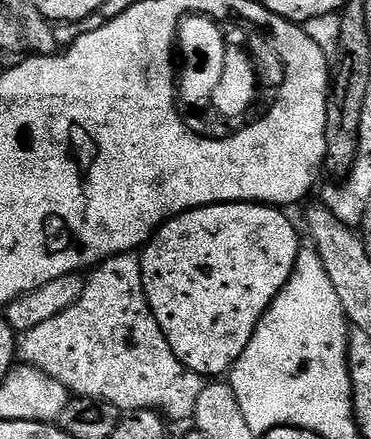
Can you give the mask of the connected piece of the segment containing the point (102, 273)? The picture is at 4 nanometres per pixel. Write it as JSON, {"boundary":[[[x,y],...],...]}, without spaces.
{"boundary":[[[124,252],[120,256],[111,256],[109,260],[105,260],[104,263],[98,264],[91,269],[84,280],[82,294],[78,298],[78,302],[74,302],[74,306],[62,310],[62,314],[50,318],[50,322],[42,322],[42,326],[34,326],[34,330],[23,333],[19,337],[18,356],[23,363],[28,364],[30,367],[36,367],[38,371],[42,371],[50,378],[56,379],[57,382],[68,389],[73,397],[86,400],[104,400],[121,410],[153,409],[163,414],[169,421],[171,419],[191,421],[195,417],[198,394],[202,394],[206,383],[205,377],[200,376],[186,366],[182,366],[182,362],[178,362],[178,358],[174,358],[174,350],[170,350],[170,342],[166,342],[166,334],[162,334],[162,330],[148,305],[148,299],[142,286],[142,266],[140,265],[139,255],[131,252]]]}

